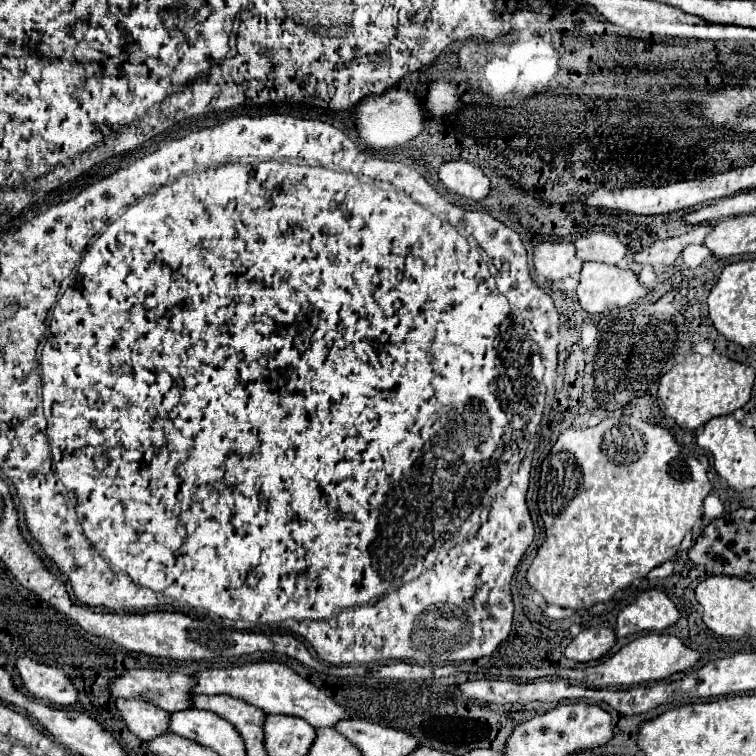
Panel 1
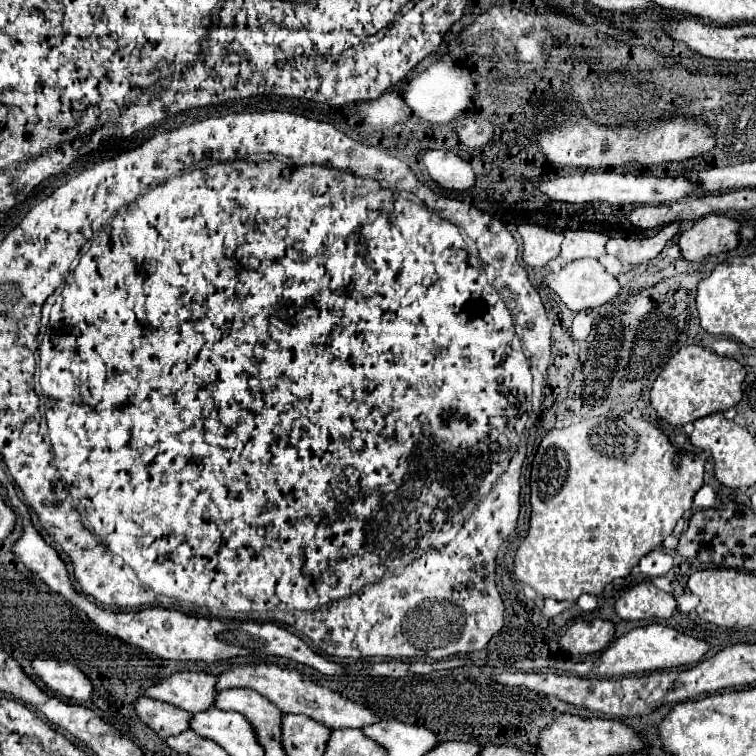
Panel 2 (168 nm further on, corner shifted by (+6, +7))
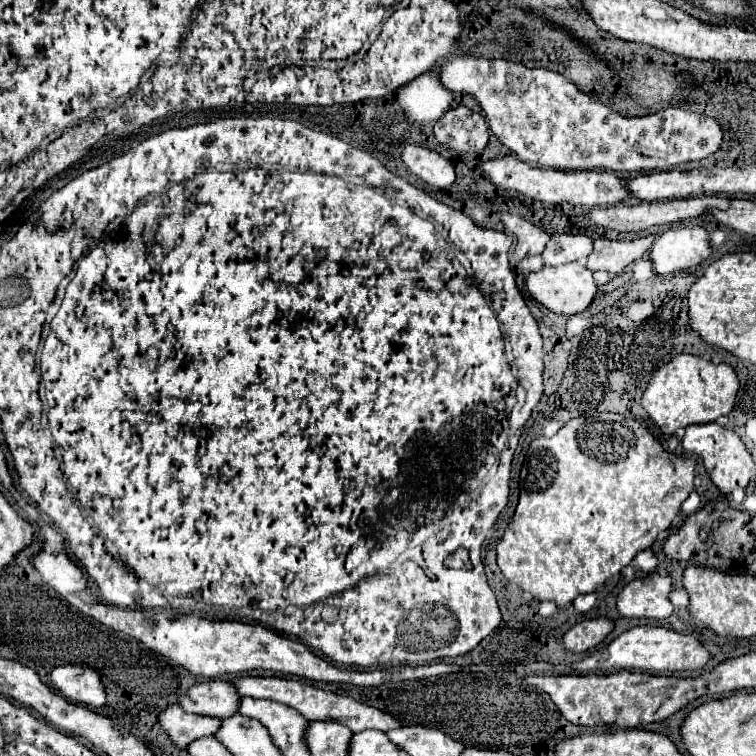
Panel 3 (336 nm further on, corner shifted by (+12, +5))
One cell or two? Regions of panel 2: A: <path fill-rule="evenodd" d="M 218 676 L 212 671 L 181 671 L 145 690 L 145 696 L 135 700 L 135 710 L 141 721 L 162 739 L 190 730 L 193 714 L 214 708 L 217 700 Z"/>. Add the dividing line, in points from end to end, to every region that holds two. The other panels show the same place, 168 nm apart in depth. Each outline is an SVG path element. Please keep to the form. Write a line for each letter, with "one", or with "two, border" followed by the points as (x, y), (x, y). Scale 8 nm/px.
A: two, border (145, 696), (169, 702), (193, 713)

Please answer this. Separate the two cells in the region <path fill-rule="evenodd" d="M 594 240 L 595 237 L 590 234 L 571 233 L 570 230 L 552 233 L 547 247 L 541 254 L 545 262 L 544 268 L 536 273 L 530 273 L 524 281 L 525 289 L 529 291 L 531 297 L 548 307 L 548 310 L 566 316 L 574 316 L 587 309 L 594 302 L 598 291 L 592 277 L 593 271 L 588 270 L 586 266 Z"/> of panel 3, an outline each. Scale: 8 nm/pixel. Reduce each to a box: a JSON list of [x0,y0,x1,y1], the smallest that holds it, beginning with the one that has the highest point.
[[541,232,595,266],[525,262,598,316]]

